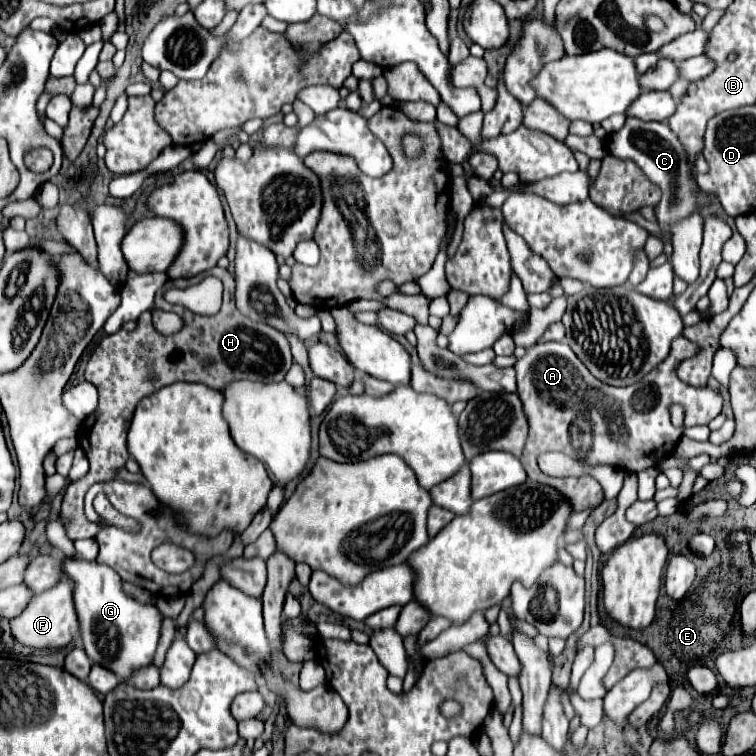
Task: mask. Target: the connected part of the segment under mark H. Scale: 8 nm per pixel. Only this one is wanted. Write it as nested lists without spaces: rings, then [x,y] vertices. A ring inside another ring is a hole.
[[[211,268],[203,274],[197,274],[193,278],[181,278],[181,280],[167,280],[167,284],[157,292],[157,308],[159,310],[171,310],[181,316],[183,328],[171,336],[165,336],[157,332],[151,320],[151,312],[143,312],[137,320],[137,330],[119,330],[111,336],[105,336],[101,344],[93,350],[87,368],[85,378],[87,382],[95,384],[99,388],[101,404],[97,412],[89,418],[89,436],[79,436],[83,442],[85,456],[89,460],[89,472],[77,480],[71,482],[65,490],[63,504],[59,510],[59,518],[63,520],[63,528],[71,540],[77,538],[95,538],[97,532],[103,528],[103,524],[89,522],[83,516],[83,498],[87,490],[95,482],[105,480],[117,480],[117,472],[125,468],[127,460],[131,458],[127,450],[127,432],[131,426],[131,418],[135,414],[135,406],[149,394],[161,390],[163,386],[169,386],[173,382],[201,382],[215,390],[225,390],[235,380],[253,380],[253,382],[281,382],[285,380],[285,374],[291,368],[291,348],[283,332],[277,328],[265,324],[265,322],[253,322],[247,316],[243,316],[235,306],[235,278],[223,270],[223,268]],[[207,276],[217,276],[223,282],[223,306],[213,316],[199,316],[187,310],[185,306],[173,306],[169,304],[163,294],[169,288],[187,288],[197,282],[201,282]]]

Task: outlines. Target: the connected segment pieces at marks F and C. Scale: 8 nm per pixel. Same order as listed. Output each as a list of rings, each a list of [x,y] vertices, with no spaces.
[[[65,578],[57,586],[33,596],[25,612],[19,618],[11,620],[13,638],[31,648],[65,648],[73,640],[73,636],[79,634],[79,620],[77,620],[77,610],[73,602],[73,590],[75,590],[75,584],[69,578]]]
[[[629,116],[625,126],[609,138],[609,154],[621,160],[635,162],[647,180],[661,188],[661,200],[655,206],[655,218],[659,224],[675,224],[689,218],[695,212],[703,212],[711,202],[717,200],[715,192],[705,192],[693,180],[693,164],[679,138],[671,132],[665,122],[645,122]]]

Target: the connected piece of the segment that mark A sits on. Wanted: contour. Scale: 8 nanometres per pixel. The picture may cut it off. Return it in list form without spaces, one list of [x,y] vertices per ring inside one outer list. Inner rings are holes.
[[[679,336],[665,362],[655,366],[643,380],[627,388],[613,388],[597,380],[565,342],[537,342],[527,348],[525,356],[515,362],[517,392],[525,404],[525,414],[529,416],[529,440],[525,456],[521,456],[527,476],[565,492],[573,510],[579,512],[603,502],[601,484],[589,476],[549,478],[537,466],[539,454],[557,450],[589,464],[615,464],[627,472],[641,472],[657,466],[661,458],[673,452],[684,428],[708,425],[721,412],[723,400],[719,392],[709,386],[693,388],[679,380],[677,364],[685,360],[685,356],[693,356],[693,344]],[[675,402],[685,406],[683,426],[679,428],[669,420],[669,404]]]

